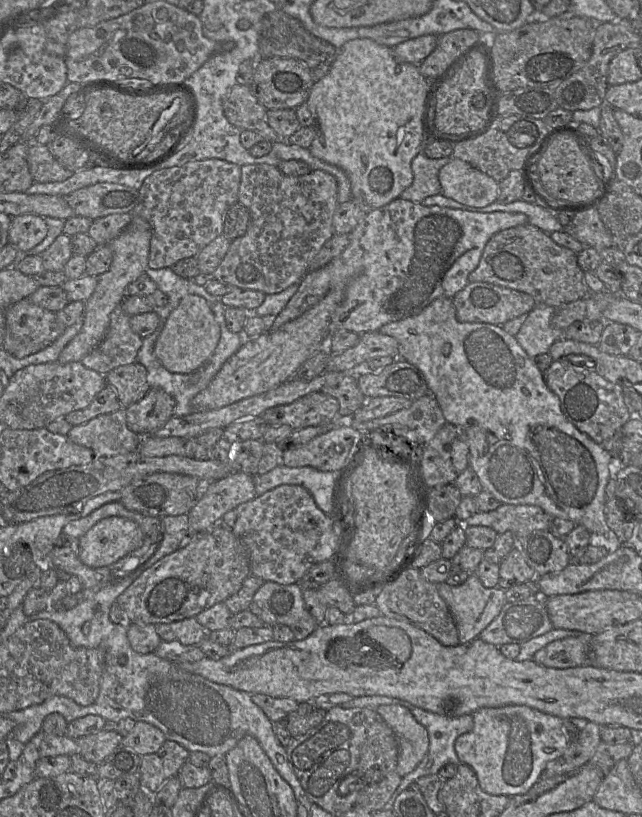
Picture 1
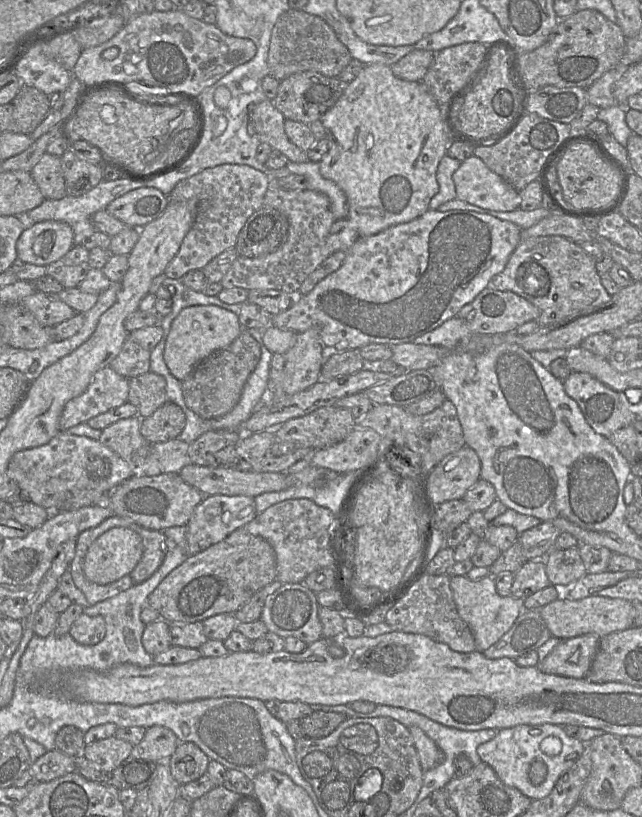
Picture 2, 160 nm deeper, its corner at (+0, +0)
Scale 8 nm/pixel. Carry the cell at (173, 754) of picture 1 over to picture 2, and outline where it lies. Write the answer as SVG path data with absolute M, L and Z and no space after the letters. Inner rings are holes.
M179 742L168 763L173 778L184 785L206 774L210 760L197 745Z

